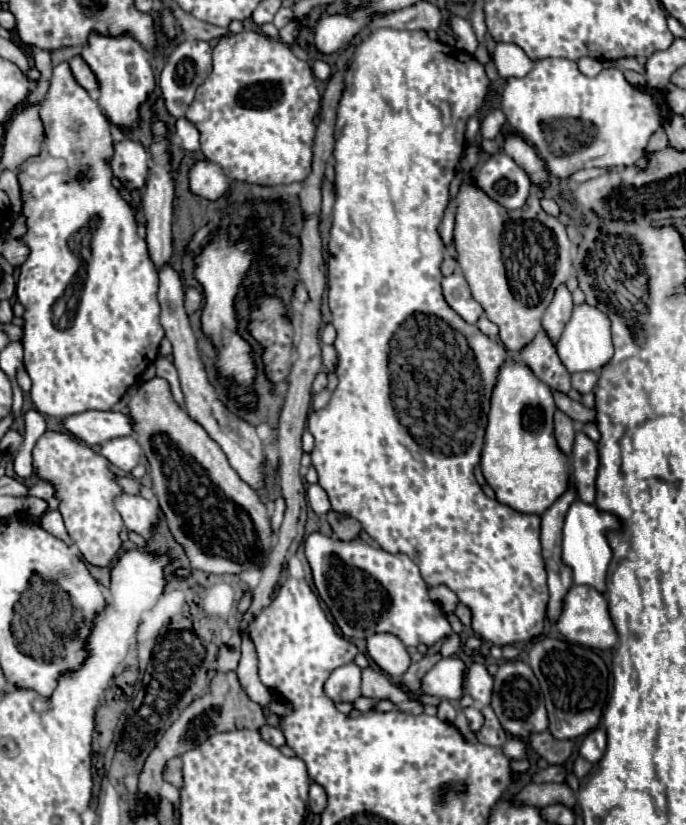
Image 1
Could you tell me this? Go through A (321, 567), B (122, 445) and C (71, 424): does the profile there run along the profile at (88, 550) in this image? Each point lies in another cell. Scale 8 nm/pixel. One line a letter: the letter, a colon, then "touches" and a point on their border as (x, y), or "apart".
A: apart
B: touches (103, 457)
C: touches (80, 441)

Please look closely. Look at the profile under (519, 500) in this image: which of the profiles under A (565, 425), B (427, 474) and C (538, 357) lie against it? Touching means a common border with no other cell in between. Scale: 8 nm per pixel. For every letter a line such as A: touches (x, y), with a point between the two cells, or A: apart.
A: touches (555, 438)
B: touches (488, 410)
C: touches (536, 375)

